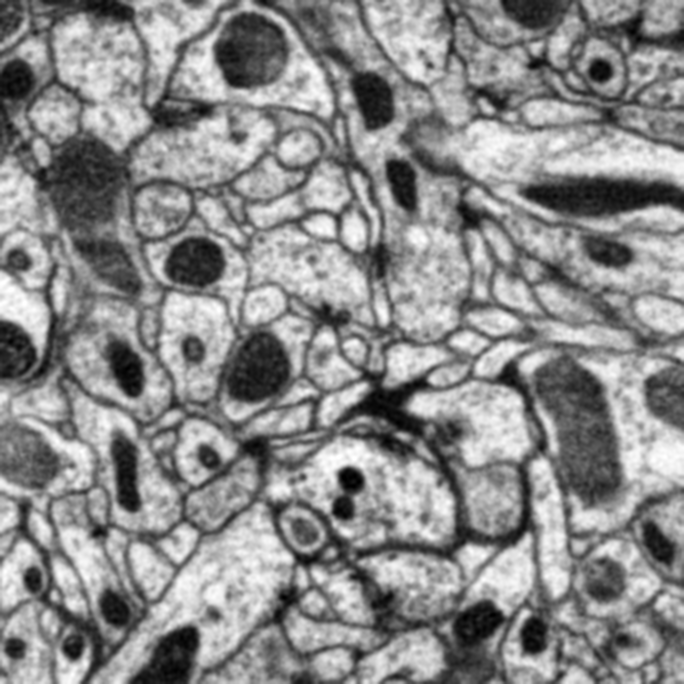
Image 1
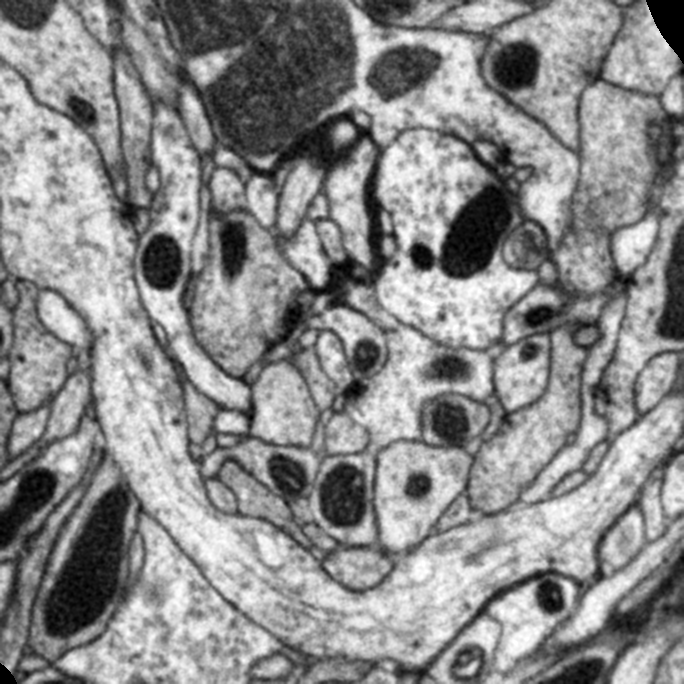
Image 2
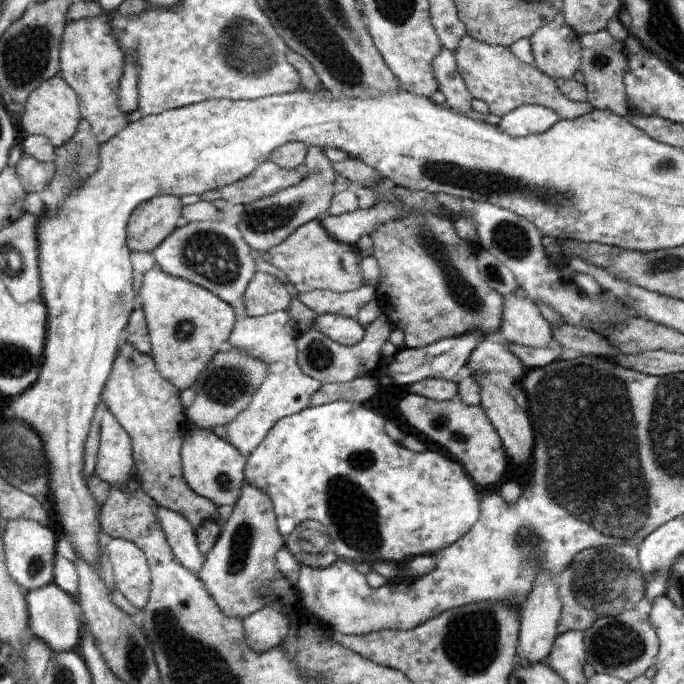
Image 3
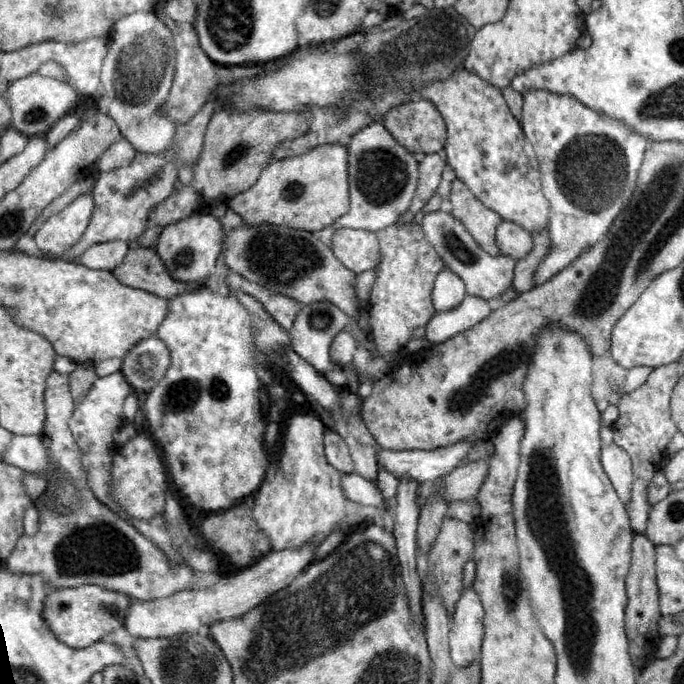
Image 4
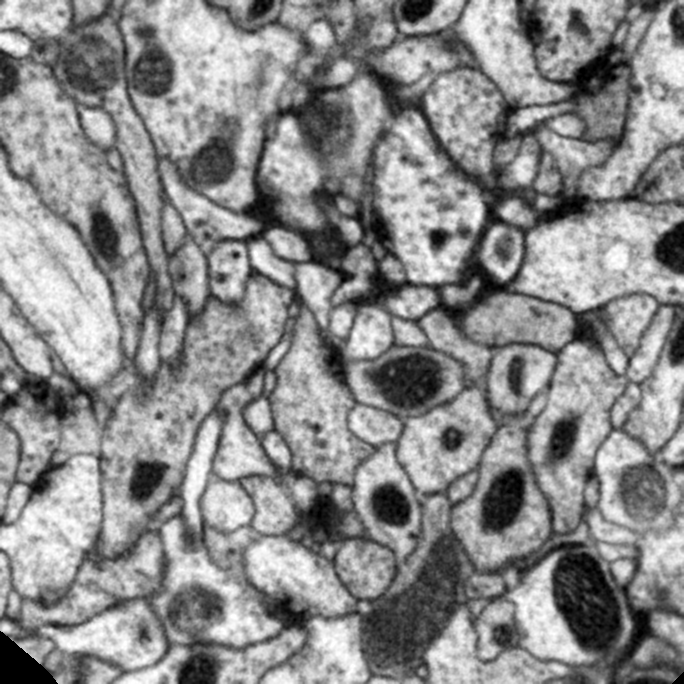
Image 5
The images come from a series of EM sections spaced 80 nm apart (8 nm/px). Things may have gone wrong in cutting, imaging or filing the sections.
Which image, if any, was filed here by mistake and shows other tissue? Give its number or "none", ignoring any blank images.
none

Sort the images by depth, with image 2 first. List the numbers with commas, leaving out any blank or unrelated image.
2, 3, 4, 1, 5

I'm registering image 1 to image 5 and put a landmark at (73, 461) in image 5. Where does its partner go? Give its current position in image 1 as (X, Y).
(441, 65)

